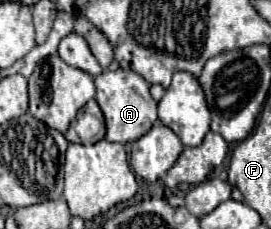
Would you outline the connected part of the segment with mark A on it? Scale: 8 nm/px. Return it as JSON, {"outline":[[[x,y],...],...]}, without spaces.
{"outline":[[[118,68],[116,72],[104,70],[96,78],[96,102],[100,104],[104,116],[106,116],[106,140],[128,144],[136,138],[144,136],[156,122],[156,102],[150,96],[150,84],[136,72]]]}

